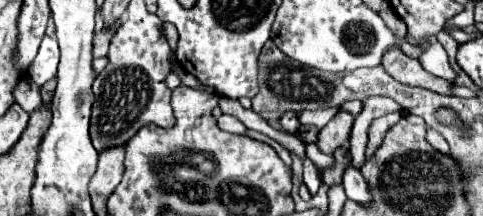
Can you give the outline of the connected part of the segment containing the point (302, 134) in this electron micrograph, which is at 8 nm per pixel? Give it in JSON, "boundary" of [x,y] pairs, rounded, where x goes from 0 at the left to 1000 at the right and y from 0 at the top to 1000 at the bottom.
{"boundary":[[[627,579],[623,602],[611,620],[617,639],[623,639],[631,662],[652,662],[656,653],[656,620],[660,597],[652,583]]]}

